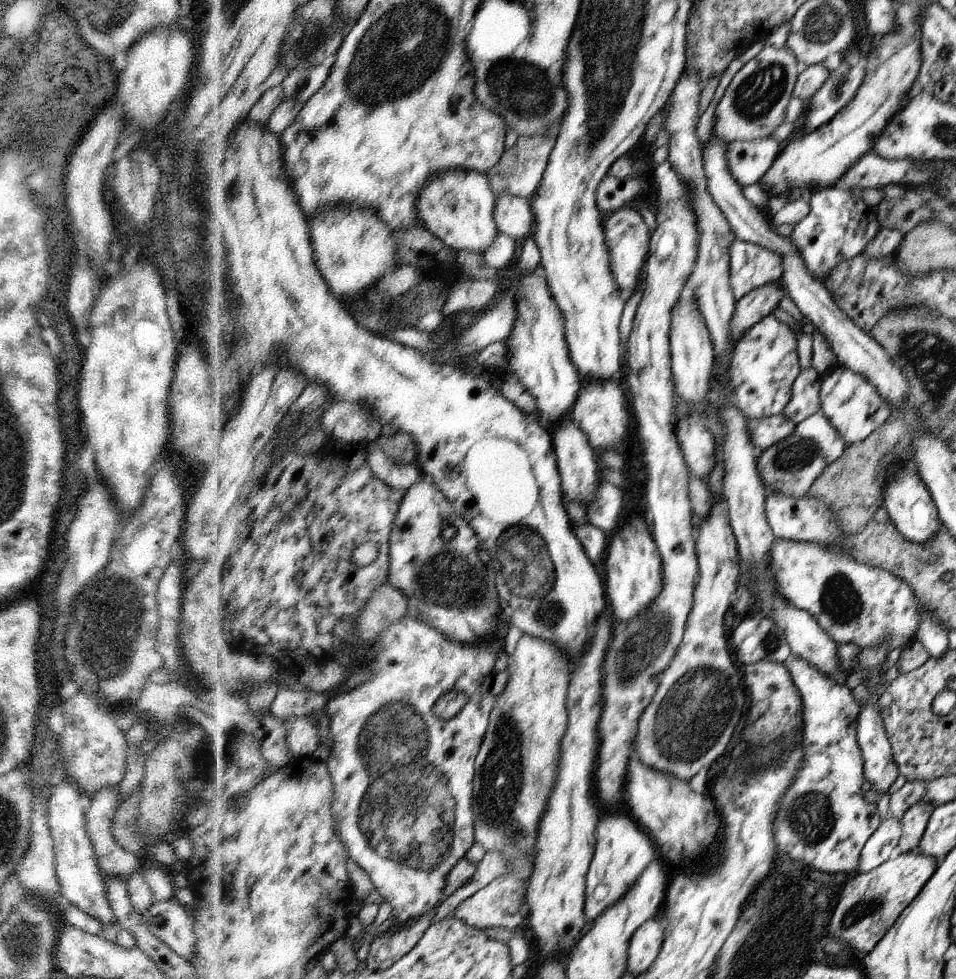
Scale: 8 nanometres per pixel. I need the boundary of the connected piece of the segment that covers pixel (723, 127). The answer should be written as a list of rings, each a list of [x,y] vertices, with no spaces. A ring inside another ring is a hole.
[[[766,44],[736,72],[716,106],[713,132],[719,140],[730,143],[773,136],[784,120],[784,110],[792,96],[792,88],[795,88],[796,79],[804,68],[804,64],[786,47],[778,49]]]

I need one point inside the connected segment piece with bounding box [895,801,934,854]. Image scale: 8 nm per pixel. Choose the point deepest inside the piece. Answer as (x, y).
(914, 822)

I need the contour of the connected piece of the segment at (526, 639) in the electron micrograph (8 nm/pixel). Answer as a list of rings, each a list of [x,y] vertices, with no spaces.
[[[523,635],[517,642],[514,653],[509,656],[507,662],[507,668],[504,672],[507,677],[506,690],[496,697],[495,708],[490,714],[490,724],[487,728],[486,738],[483,739],[483,744],[480,747],[479,754],[475,759],[475,778],[474,778],[474,791],[473,791],[473,812],[476,815],[475,818],[475,841],[476,844],[480,844],[484,848],[485,852],[500,852],[504,858],[506,858],[506,864],[510,868],[510,872],[499,875],[497,878],[491,880],[486,885],[479,885],[478,889],[473,895],[468,895],[462,899],[460,908],[454,917],[466,921],[469,925],[479,929],[486,928],[508,928],[513,930],[518,928],[524,917],[520,913],[520,903],[523,898],[526,898],[526,886],[529,879],[533,875],[533,867],[535,866],[535,844],[537,837],[539,836],[539,828],[541,819],[547,812],[547,804],[549,803],[549,797],[555,790],[557,784],[557,775],[559,774],[559,761],[561,760],[561,745],[567,732],[569,716],[567,712],[567,688],[570,686],[570,668],[572,664],[569,662],[569,657],[560,651],[553,643],[548,643],[542,639],[534,639],[529,635]]]

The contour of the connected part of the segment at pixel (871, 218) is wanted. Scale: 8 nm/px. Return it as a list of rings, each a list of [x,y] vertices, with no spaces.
[[[842,182],[834,187],[816,190],[810,198],[810,216],[795,230],[795,247],[806,262],[807,271],[821,280],[835,270],[844,259],[854,259],[879,233],[877,206],[867,205]]]

